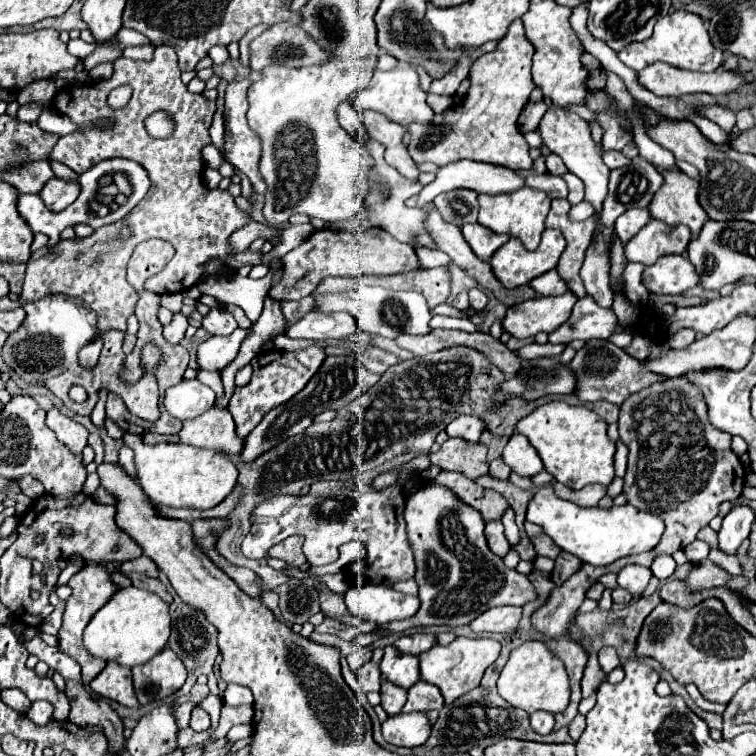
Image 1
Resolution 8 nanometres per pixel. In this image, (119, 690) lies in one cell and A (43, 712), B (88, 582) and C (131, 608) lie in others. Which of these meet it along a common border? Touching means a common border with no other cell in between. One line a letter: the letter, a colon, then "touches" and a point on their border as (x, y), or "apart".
A: apart
B: touches (98, 674)
C: touches (119, 664)

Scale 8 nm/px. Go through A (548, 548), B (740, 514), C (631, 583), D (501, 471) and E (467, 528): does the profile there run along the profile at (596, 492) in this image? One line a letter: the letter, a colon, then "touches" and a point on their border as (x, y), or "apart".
A: apart
B: apart
C: apart
D: apart
E: apart

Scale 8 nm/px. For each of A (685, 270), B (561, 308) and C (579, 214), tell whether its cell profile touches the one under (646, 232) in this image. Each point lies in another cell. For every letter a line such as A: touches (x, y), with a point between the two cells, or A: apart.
A: touches (663, 255)
B: apart
C: apart

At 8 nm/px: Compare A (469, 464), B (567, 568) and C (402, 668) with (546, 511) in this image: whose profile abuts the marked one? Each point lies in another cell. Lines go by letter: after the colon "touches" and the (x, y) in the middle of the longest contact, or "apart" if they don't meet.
A: apart
B: touches (573, 554)
C: apart

